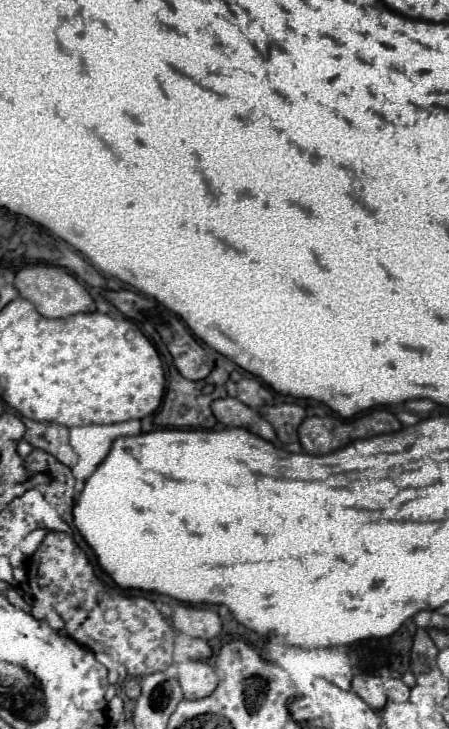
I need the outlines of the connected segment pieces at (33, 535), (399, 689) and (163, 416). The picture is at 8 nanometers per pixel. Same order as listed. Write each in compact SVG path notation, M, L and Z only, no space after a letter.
M32 530L22 542L20 542L20 550L22 550L22 554L26 554L26 556L30 556L30 554L34 554L36 552L36 548L40 546L40 542L42 542L42 538L44 538L44 534L46 534L48 530Z
M390 678L390 680L384 682L384 688L386 688L390 700L406 702L406 700L410 698L410 688L408 688L402 680L394 680L394 678Z
M216 366L208 378L204 380L198 380L198 382L192 382L192 380L186 380L182 378L174 368L170 370L170 382L168 382L168 392L166 392L166 398L164 398L164 404L162 404L162 410L160 414L156 416L156 424L158 426L174 426L174 428L180 428L180 426L202 426L202 428L212 428L216 424L216 418L210 410L210 404L216 400L216 398L224 398L226 396L226 388L224 384L228 382L228 372L222 370L220 366Z

